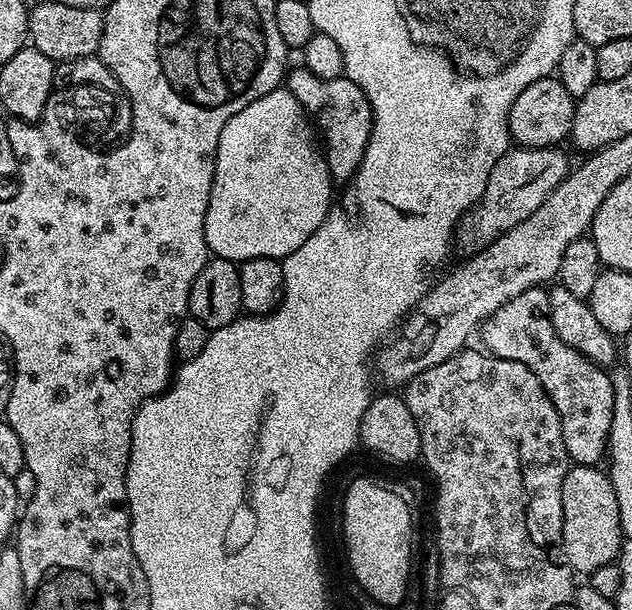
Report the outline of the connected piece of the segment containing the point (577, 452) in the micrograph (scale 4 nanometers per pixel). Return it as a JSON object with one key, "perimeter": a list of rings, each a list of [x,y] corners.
{"perimeter":[[[544,288],[528,289],[526,293],[522,293],[519,298],[520,305],[521,313],[502,311],[492,313],[486,319],[483,326],[486,345],[484,348],[492,356],[523,363],[523,367],[527,367],[527,371],[531,371],[531,375],[535,375],[535,379],[539,379],[539,383],[543,387],[543,391],[547,391],[555,411],[559,411],[559,419],[563,427],[563,443],[566,452],[569,453],[570,462],[578,465],[600,466],[607,457],[611,419],[615,408],[613,381],[605,374],[608,372],[602,366],[579,355],[579,351],[575,351],[575,347],[567,347],[567,343],[563,343],[563,339],[559,339],[559,335],[555,335],[555,327],[551,327],[549,318],[549,294]]]}

